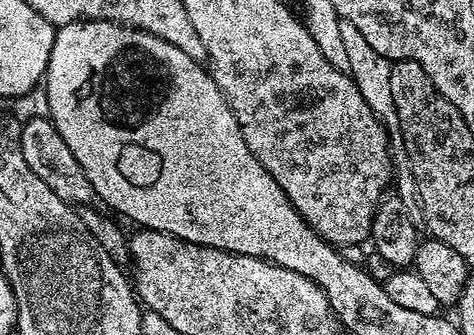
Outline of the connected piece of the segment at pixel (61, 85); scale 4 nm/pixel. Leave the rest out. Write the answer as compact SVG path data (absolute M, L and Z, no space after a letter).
M76 21L70 25L60 26L53 34L53 46L49 56L49 66L45 68L43 88L49 104L48 118L54 127L63 135L63 143L71 147L71 155L79 159L79 167L87 171L87 179L91 179L91 187L98 198L101 197L110 205L108 208L114 214L122 213L129 221L134 221L134 226L142 229L154 229L175 235L184 241L190 241L196 245L215 247L223 251L231 251L239 255L251 255L262 257L265 261L272 261L279 267L287 267L291 271L299 271L299 275L307 275L327 295L329 306L333 309L336 318L341 311L351 311L355 305L361 305L363 301L383 301L384 284L378 282L365 269L360 269L353 261L344 257L344 252L338 251L313 230L310 225L295 211L295 207L283 195L279 183L271 179L271 175L251 155L251 147L243 139L243 131L239 131L239 123L215 79L210 75L208 68L202 62L191 59L191 55L183 55L179 47L159 39L142 29L133 29L130 25L120 25L114 21Z

